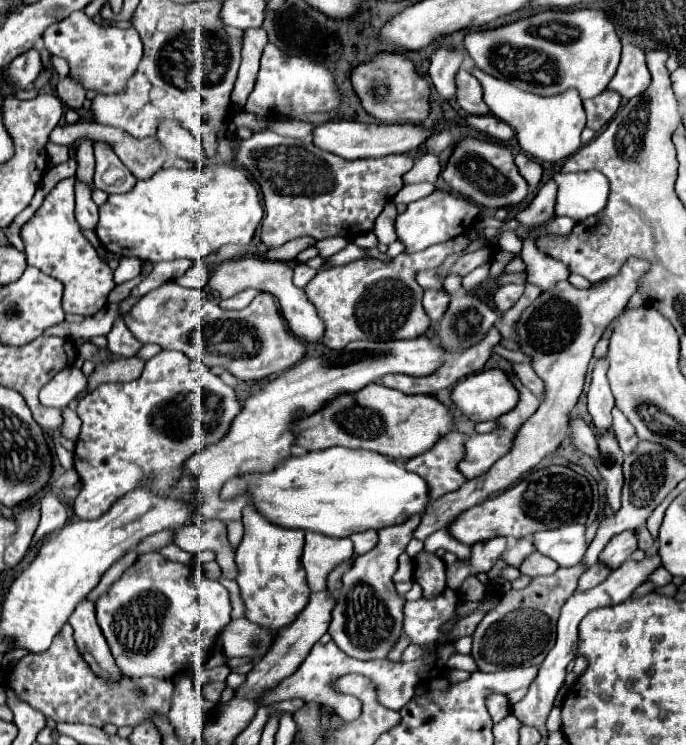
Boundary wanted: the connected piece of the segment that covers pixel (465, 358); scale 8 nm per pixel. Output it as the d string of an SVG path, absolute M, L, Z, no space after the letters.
M492 328L480 344L468 348L466 352L454 358L448 358L448 364L444 364L440 372L434 372L424 380L416 380L414 376L384 376L382 384L407 395L436 394L442 388L454 386L460 378L480 372L492 354L492 346L496 346L498 342L500 342L500 332L498 328Z

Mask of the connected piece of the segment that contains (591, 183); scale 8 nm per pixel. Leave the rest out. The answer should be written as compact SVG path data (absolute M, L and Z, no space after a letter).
M598 170L576 174L556 172L554 182L558 184L558 216L570 216L578 222L580 216L582 220L588 216L596 216L608 202L610 182Z

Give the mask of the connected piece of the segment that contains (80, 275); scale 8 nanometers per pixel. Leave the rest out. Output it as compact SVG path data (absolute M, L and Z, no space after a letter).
M74 178L58 182L58 186L44 198L36 214L20 228L20 238L26 244L28 264L40 268L64 284L64 312L94 316L106 306L106 298L116 284L112 268L98 258L92 244L80 234L80 226L74 216L72 180Z

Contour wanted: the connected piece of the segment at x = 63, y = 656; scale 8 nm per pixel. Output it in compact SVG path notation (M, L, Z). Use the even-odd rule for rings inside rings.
M70 624L62 626L48 650L36 656L28 654L18 660L8 672L4 672L2 682L16 692L18 700L30 704L34 710L44 712L54 722L80 722L98 728L104 724L136 726L148 720L152 714L168 714L174 694L174 684L170 680L156 680L150 676L126 676L120 684L98 680L74 646Z

